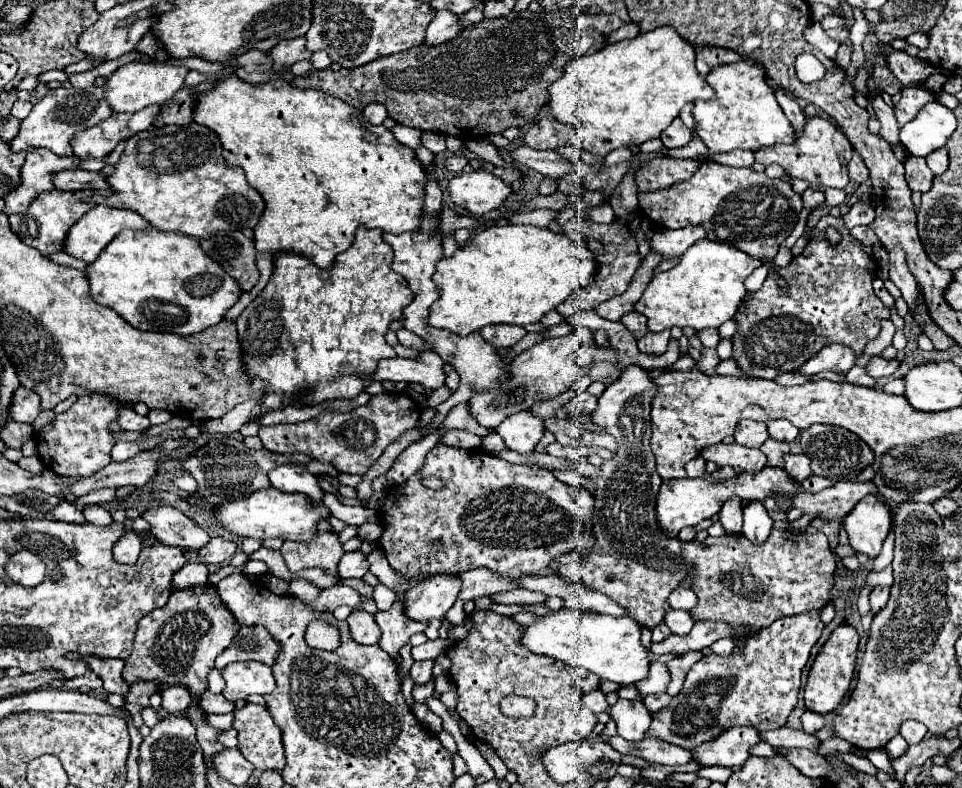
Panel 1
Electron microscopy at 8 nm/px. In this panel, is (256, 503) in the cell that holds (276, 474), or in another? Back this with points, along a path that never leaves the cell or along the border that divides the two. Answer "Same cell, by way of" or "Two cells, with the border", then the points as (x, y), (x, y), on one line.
Two cells, with the border (272, 485), (275, 488), (281, 490), (281, 492), (300, 492), (306, 494), (307, 496), (309, 496), (309, 498), (312, 498), (313, 500), (322, 500)

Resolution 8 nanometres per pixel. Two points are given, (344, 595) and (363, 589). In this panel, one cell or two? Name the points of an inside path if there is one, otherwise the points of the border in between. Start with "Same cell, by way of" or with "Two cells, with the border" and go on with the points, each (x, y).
Two cells, with the border (339, 584), (351, 586), (361, 596)

